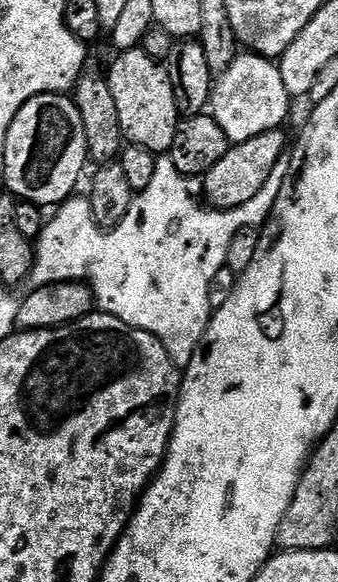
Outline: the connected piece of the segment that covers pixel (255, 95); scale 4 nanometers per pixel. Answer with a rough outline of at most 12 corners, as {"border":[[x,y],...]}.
{"border":[[235,55],[209,111],[231,145],[279,129],[292,98],[273,59]]}

